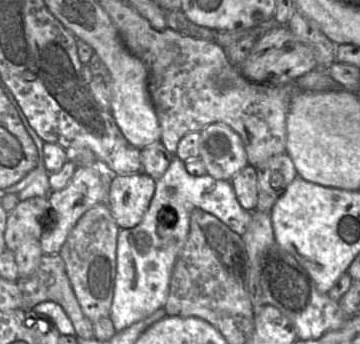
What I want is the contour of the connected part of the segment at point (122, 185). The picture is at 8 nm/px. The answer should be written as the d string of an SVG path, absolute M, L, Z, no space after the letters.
M144 172L116 176L107 194L107 205L119 229L138 225L155 192L156 181Z

